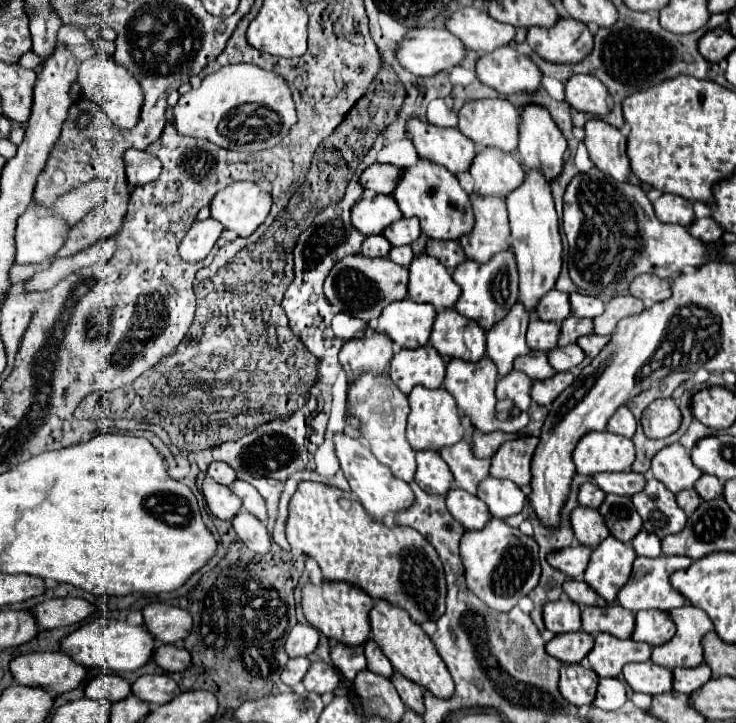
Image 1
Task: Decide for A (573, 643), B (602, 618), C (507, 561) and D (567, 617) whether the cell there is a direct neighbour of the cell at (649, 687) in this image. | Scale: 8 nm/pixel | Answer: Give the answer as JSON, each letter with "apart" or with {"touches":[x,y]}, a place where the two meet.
{"A":"apart","B":"apart","C":"apart","D":"apart"}

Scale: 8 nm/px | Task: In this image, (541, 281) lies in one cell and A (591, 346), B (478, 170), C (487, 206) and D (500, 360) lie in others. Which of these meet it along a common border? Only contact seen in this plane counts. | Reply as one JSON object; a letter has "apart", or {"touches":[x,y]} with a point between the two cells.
{"A":"apart","B":{"touches":[517,187]},"C":{"touches":[508,222]},"D":{"touches":[525,309]}}

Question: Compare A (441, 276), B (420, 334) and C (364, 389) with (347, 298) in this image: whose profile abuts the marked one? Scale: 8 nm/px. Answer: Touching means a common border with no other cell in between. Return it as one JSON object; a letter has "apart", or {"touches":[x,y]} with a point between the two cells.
{"A":{"touches":[408,282]},"B":{"touches":[387,305]},"C":"apart"}

